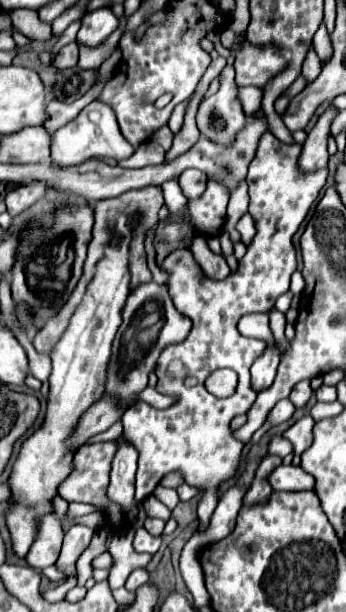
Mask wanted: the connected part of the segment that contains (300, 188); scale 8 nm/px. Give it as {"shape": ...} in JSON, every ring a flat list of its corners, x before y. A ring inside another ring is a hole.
{"shape":[[265,133,259,141,255,159,249,165,249,175,247,175,247,185,249,185,249,213,255,219,255,237,251,239,251,243,247,245,247,253,245,257,239,261,239,267,235,273,231,273,225,281,211,281,211,279,201,279,201,269,197,265,197,261,193,259,189,249,177,249,173,253,169,253,161,263,159,269,163,273,167,273,167,291,171,293,171,301,175,303,175,307,187,315,193,321,193,329,187,335,185,341,175,343,175,345,167,345,161,351,161,357,157,361,157,391,163,395,173,395,177,397,177,401,169,407,169,409,153,409,147,403,133,403,125,413,123,413,123,433,127,437,129,443,133,443,139,451,139,469,137,469,137,479,135,479,135,499,143,501,145,497,149,497,153,493,153,489,159,485,159,481,163,479,163,475,175,471,175,467,179,467,179,473,183,475,185,483,199,487,203,491,203,497,199,501,199,527,197,531,207,529,211,515,215,511,217,505,217,489,223,481,227,481,229,477,235,475,239,459,241,459,241,451,243,451,243,443,235,441,231,437,231,429,229,423,235,415,245,413,251,403,255,401,257,393,251,389,251,377,249,377,249,367,251,363,263,353,265,343,259,339,247,339,237,331,237,323,243,315,247,313,269,313,271,307,275,305,277,297,289,291,289,279,291,275,297,271,297,255,295,255,295,247,293,247,293,235,297,233,299,225,303,223,303,219,307,217,309,209,315,199,319,197,319,191,323,189,329,169,315,169,315,171,303,171,299,165,299,153,301,153,301,143,291,143,291,145,283,145,277,141,277,137,273,133],[221,367,229,367,233,371,237,371,239,375,239,385,237,385,237,393,235,397,227,397,227,399,217,399,215,395,211,395,205,387,205,379]]}

